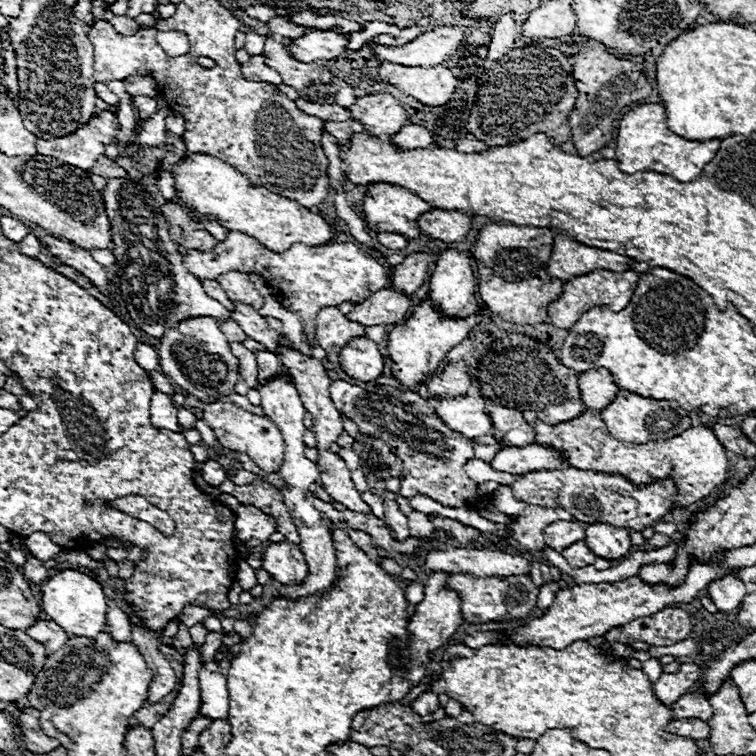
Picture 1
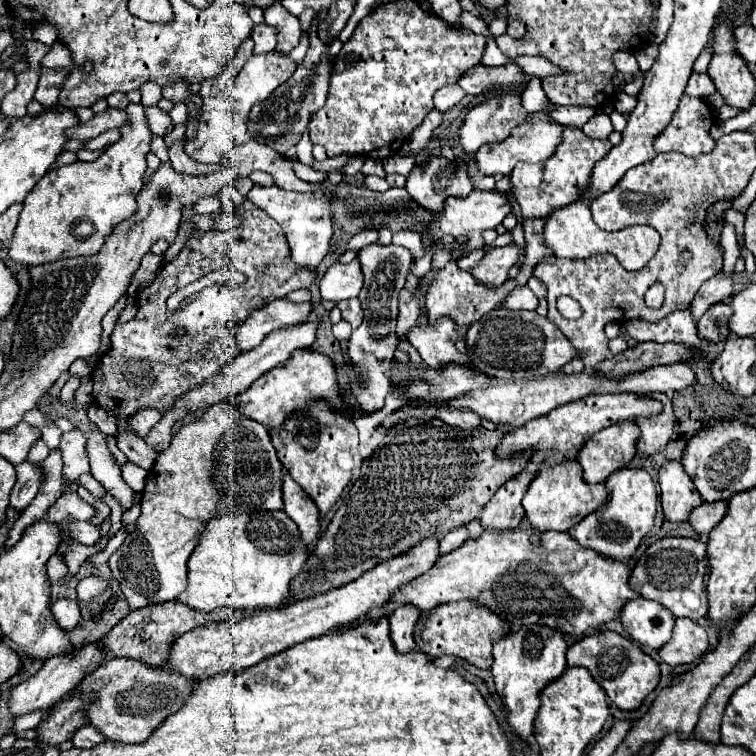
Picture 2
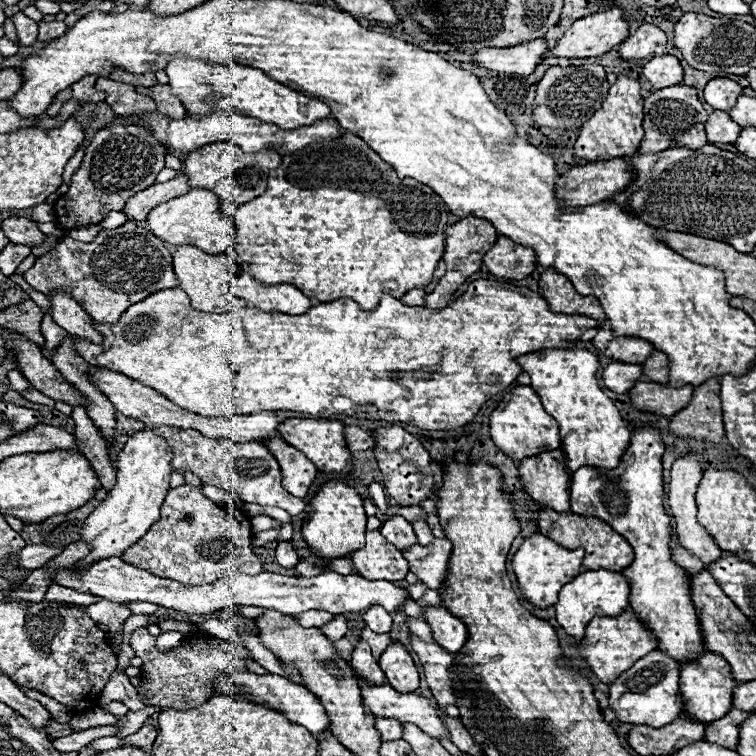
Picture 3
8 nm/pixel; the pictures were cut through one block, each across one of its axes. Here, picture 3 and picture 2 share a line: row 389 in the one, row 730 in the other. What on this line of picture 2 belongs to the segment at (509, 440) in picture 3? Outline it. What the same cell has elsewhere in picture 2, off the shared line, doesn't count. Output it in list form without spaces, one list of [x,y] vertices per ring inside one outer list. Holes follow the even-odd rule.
[[[542,624],[520,626],[518,630],[512,630],[506,636],[496,638],[492,646],[492,654],[494,654],[492,674],[494,674],[496,692],[508,710],[510,726],[522,740],[528,740],[528,736],[532,734],[532,722],[540,708],[538,692],[548,682],[558,678],[566,668],[566,650],[568,646],[564,634],[556,628]]]

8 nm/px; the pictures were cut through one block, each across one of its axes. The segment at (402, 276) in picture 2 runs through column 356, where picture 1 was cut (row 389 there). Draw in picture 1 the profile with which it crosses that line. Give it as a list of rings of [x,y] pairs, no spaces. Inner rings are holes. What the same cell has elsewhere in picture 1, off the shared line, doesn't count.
[[[342,380],[330,382],[328,390],[338,412],[354,420],[362,434],[388,440],[392,452],[396,452],[396,456],[402,460],[406,474],[402,478],[400,496],[410,498],[422,494],[452,508],[474,504],[476,486],[462,468],[468,458],[474,458],[474,452],[468,446],[468,438],[454,434],[454,430],[450,430],[432,412],[428,402],[418,392],[376,384],[360,388]]]

